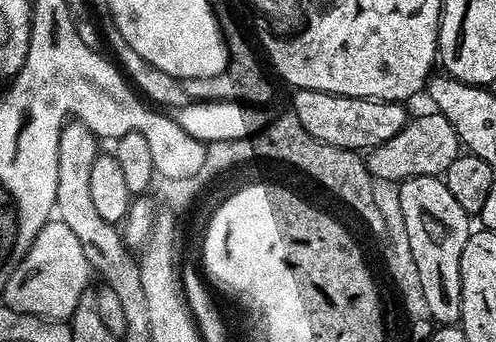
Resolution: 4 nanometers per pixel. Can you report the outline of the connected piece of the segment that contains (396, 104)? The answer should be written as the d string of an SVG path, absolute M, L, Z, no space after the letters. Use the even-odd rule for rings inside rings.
M298 89L291 94L290 111L322 143L330 143L334 147L367 151L386 143L386 139L394 139L398 131L410 119L405 106L399 101L371 101L361 97L343 97L322 91Z

